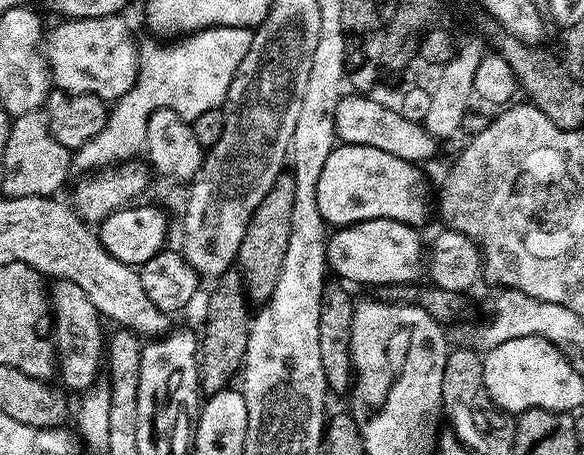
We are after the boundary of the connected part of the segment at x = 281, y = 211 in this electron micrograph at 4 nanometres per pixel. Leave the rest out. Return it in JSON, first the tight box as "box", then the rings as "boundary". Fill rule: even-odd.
{"box":[236,174,294,301],"boundary":[[[281,174],[274,182],[270,194],[266,194],[258,210],[254,210],[254,218],[236,255],[236,264],[244,278],[244,291],[249,301],[268,300],[270,294],[274,294],[274,286],[278,286],[278,274],[282,274],[282,262],[290,242],[290,210],[294,210],[294,178],[290,174]]]}

